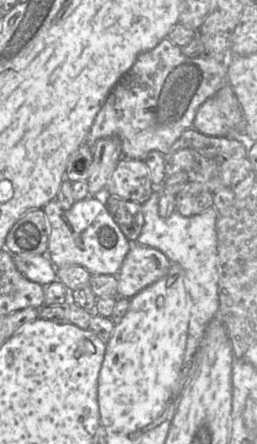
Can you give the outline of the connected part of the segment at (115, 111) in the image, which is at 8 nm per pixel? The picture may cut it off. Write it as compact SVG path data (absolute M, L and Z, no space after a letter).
M164 38L152 50L139 54L133 66L118 80L97 113L85 143L93 146L98 139L117 136L122 142L123 158L144 161L153 150L165 154L185 130L193 128L197 109L226 82L227 61L206 54L195 58L187 57L179 46Z

